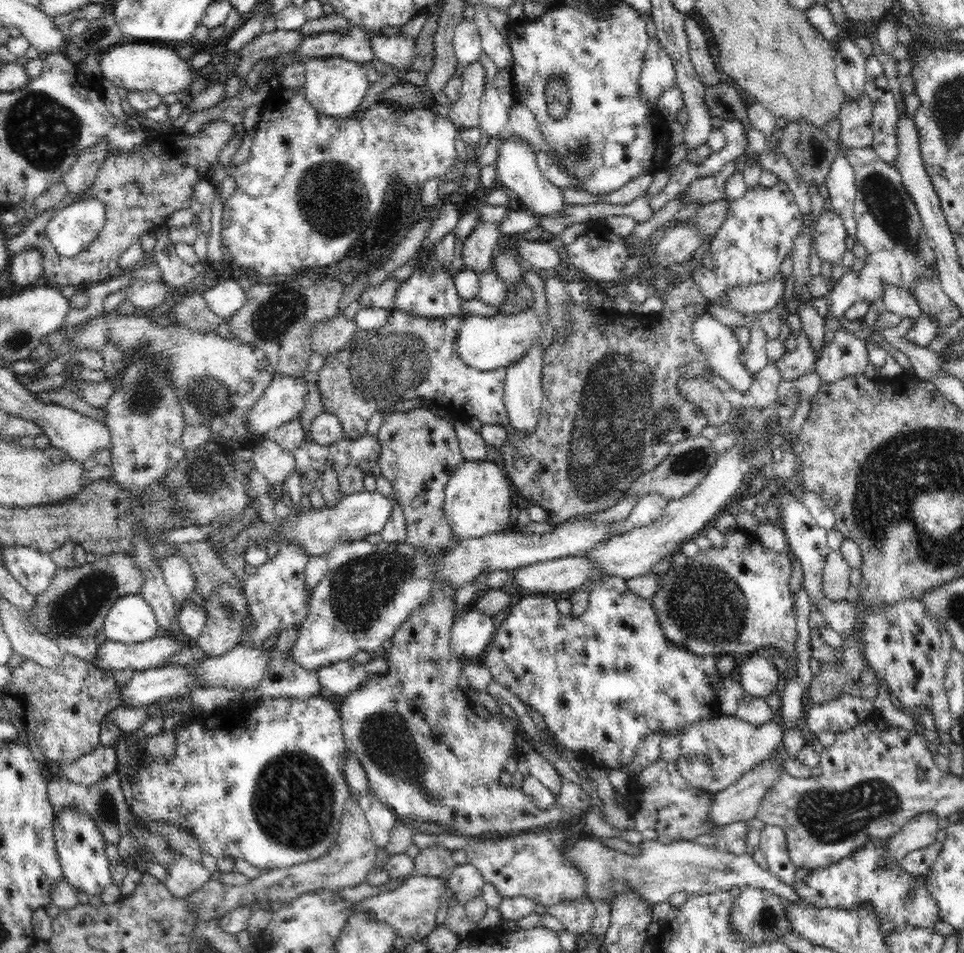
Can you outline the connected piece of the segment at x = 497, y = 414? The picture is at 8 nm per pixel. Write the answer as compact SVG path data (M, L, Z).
M390 309L390 311L391 315L384 326L381 326L376 331L370 332L370 334L368 332L363 333L362 331L354 333L352 338L349 338L349 341L337 353L326 357L324 366L322 366L322 369L318 372L318 380L316 380L316 384L320 389L320 393L322 393L324 411L338 416L346 440L358 440L358 438L367 435L367 422L375 412L383 407L395 405L398 402L403 402L403 400L413 400L418 398L426 398L428 402L437 403L442 407L448 406L448 409L451 410L452 413L457 413L462 417L474 417L480 421L482 425L494 424L504 427L510 424L508 423L508 411L506 411L506 405L504 405L505 368L494 369L491 371L480 371L470 368L470 366L466 365L464 361L460 360L460 356L456 353L456 338L458 338L458 332L460 332L460 326L462 326L463 322L460 317L428 318L420 315L410 315L408 311L402 311L402 309Z

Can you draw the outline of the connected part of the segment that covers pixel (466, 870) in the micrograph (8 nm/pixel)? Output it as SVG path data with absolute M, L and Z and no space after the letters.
M472 863L456 865L450 876L449 886L454 895L454 904L468 903L472 898L481 895L485 880Z

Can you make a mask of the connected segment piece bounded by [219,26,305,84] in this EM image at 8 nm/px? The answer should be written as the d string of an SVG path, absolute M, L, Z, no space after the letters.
M269 26L260 36L254 37L238 51L233 75L223 72L219 82L224 83L232 76L246 77L260 60L272 60L283 53L294 51L304 40L304 33L298 30L276 29Z

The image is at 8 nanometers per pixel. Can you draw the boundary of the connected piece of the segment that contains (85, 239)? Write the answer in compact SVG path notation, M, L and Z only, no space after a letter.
M89 199L71 203L47 222L47 238L60 255L72 257L100 234L104 221L105 209L102 202Z

